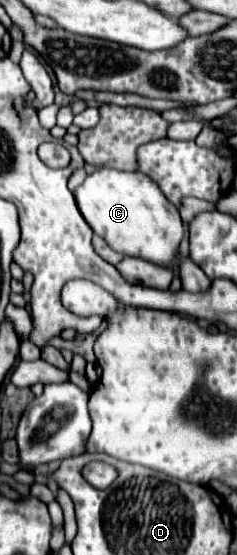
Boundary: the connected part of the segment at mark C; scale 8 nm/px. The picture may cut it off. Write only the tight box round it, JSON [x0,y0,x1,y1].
[75,167,183,265]

